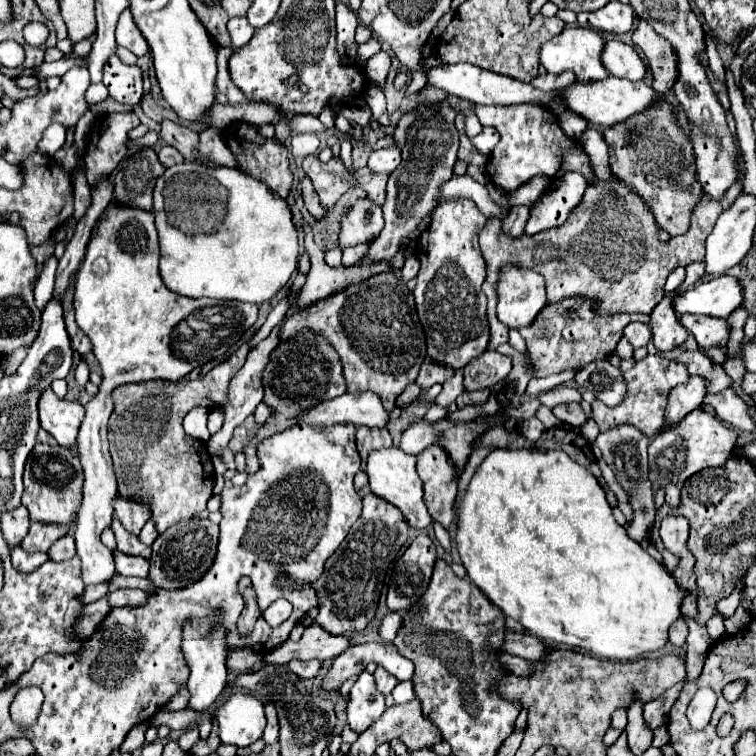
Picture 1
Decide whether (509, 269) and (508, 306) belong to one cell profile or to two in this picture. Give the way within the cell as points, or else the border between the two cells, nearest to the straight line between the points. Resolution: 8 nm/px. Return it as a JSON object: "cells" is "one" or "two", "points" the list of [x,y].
{"cells":"one","points":[[509,288]]}

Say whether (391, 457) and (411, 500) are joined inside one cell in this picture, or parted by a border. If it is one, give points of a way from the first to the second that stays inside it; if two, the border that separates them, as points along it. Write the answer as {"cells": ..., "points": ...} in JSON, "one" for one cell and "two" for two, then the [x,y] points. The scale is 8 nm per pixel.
{"cells":"one","points":[[404,479]]}

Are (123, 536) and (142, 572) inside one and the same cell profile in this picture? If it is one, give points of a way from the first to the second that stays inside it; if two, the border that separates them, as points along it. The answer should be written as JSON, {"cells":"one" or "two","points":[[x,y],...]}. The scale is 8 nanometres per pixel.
{"cells":"two","points":[[117,551],[121,552],[122,554],[127,554],[128,556],[141,556],[142,558],[149,559]]}

